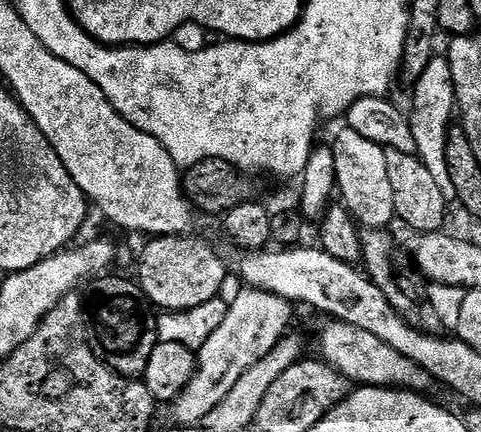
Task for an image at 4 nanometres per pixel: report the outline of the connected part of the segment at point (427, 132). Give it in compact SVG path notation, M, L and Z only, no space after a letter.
M436 55L432 59L429 67L425 67L425 72L421 74L421 79L413 86L413 93L415 93L415 98L411 101L409 120L416 140L417 156L425 167L429 167L437 187L441 187L441 195L445 195L448 201L453 201L456 192L453 191L453 179L449 179L449 163L445 163L445 147L447 146L447 131L452 128L457 110L453 71L449 71L446 56Z

